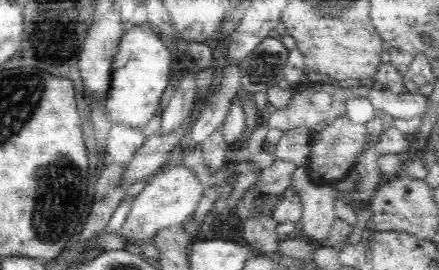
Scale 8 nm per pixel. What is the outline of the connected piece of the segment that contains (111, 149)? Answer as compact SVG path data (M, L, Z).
M113 124L107 134L106 154L108 161L116 164L128 164L144 144L145 137L141 129L127 124Z

